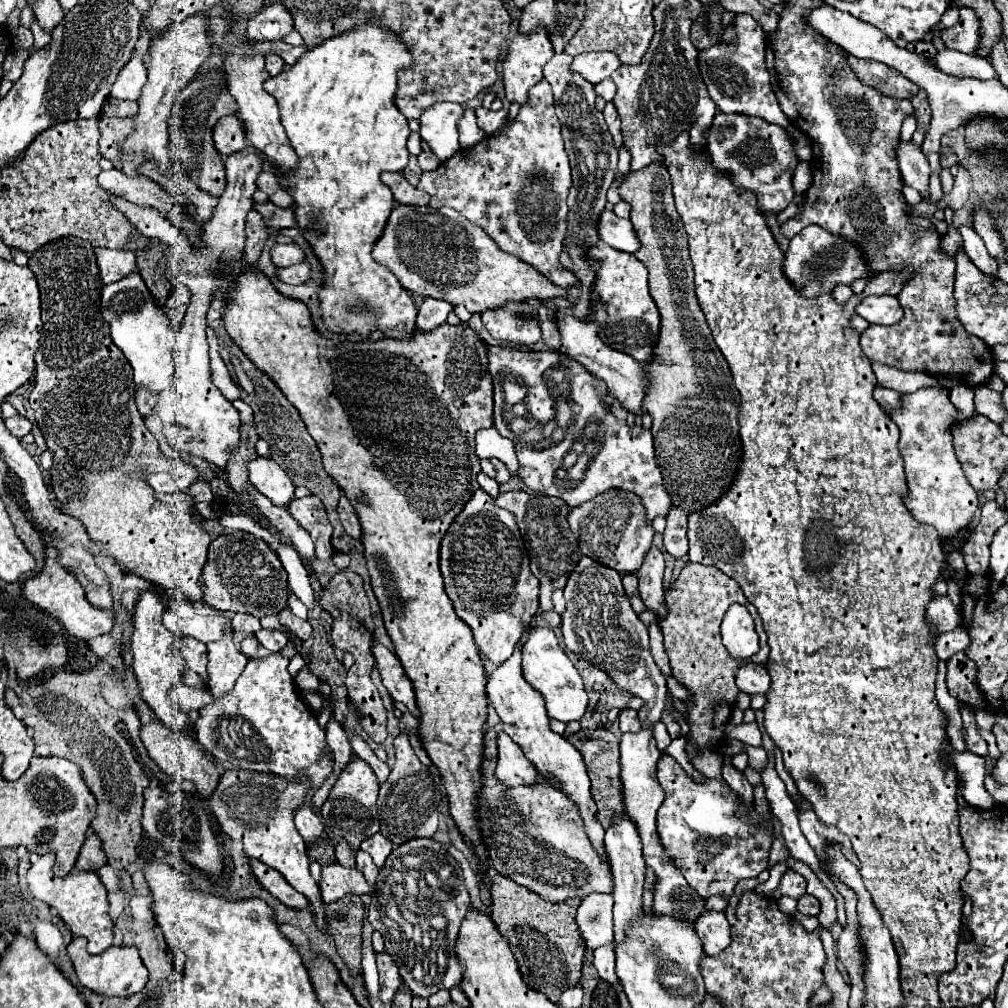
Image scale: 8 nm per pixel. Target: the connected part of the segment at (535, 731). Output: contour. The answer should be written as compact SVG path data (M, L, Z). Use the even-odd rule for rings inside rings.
M520 645L516 647L514 655L504 661L490 677L488 677L488 685L486 685L486 693L488 699L492 701L500 721L502 721L502 729L512 737L514 743L518 743L526 755L526 759L530 763L534 763L534 767L538 769L538 775L542 777L552 777L556 781L556 787L578 807L582 821L584 821L584 831L592 843L594 849L598 849L600 859L608 859L606 851L604 851L604 827L598 823L596 819L596 805L592 801L590 795L590 779L586 775L586 765L582 761L582 755L558 733L554 733L548 725L548 713L544 707L544 697L532 689L526 679L522 677L520 671Z

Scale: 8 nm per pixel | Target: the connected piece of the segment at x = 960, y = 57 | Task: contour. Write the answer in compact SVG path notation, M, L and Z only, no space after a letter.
M940 49L934 57L928 57L934 67L942 67L946 75L954 77L974 77L974 79L996 79L996 71L988 59L976 57L976 55L966 55L960 51L950 51L950 49Z

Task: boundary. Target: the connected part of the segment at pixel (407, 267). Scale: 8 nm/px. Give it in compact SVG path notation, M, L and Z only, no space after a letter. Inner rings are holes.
M398 205L388 219L384 235L376 241L372 255L378 263L386 265L398 277L400 285L406 291L418 293L422 297L442 299L442 301L448 301L450 305L464 305L470 313L482 313L488 309L494 311L512 301L530 301L530 299L548 301L554 297L568 297L564 287L558 287L552 281L546 281L546 277L540 275L534 267L502 251L482 227L470 223L466 217L462 217L458 211L450 207L442 207L440 211L434 211L432 207Z

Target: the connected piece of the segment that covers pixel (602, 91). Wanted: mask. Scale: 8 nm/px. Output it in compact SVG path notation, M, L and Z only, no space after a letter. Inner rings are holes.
M606 79L606 81L598 83L598 85L594 87L594 91L596 91L596 95L600 95L600 97L608 103L608 101L612 101L612 99L614 99L616 87L614 87L614 81L612 81L612 79Z

